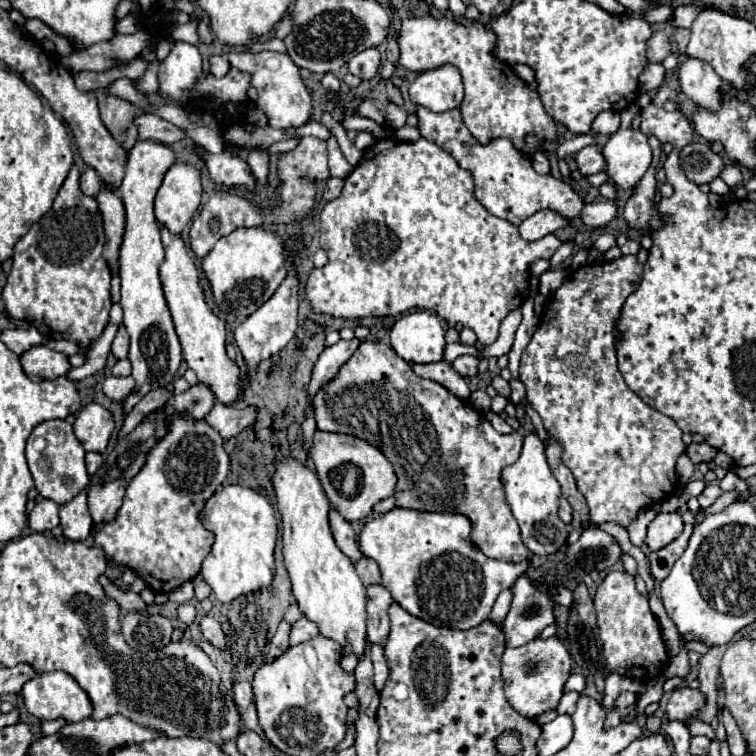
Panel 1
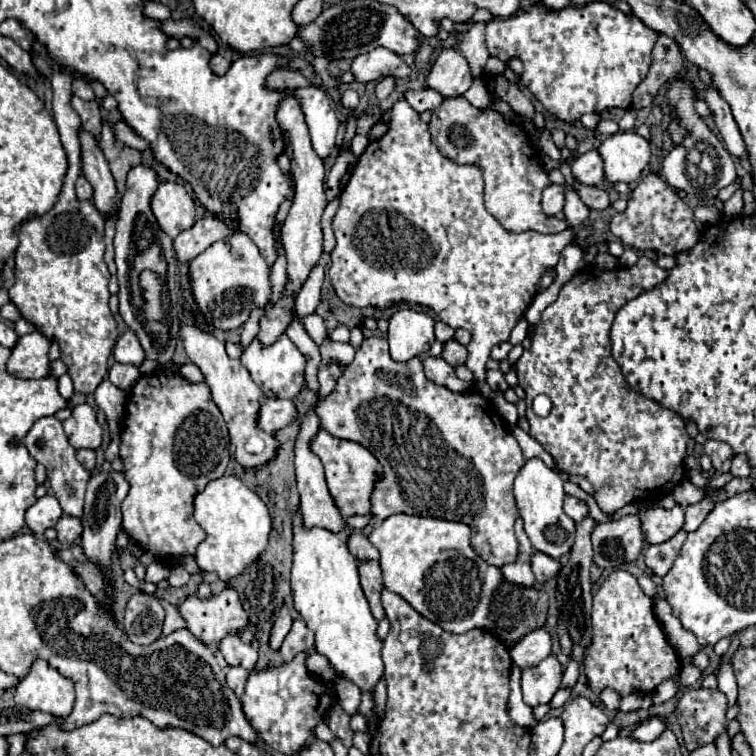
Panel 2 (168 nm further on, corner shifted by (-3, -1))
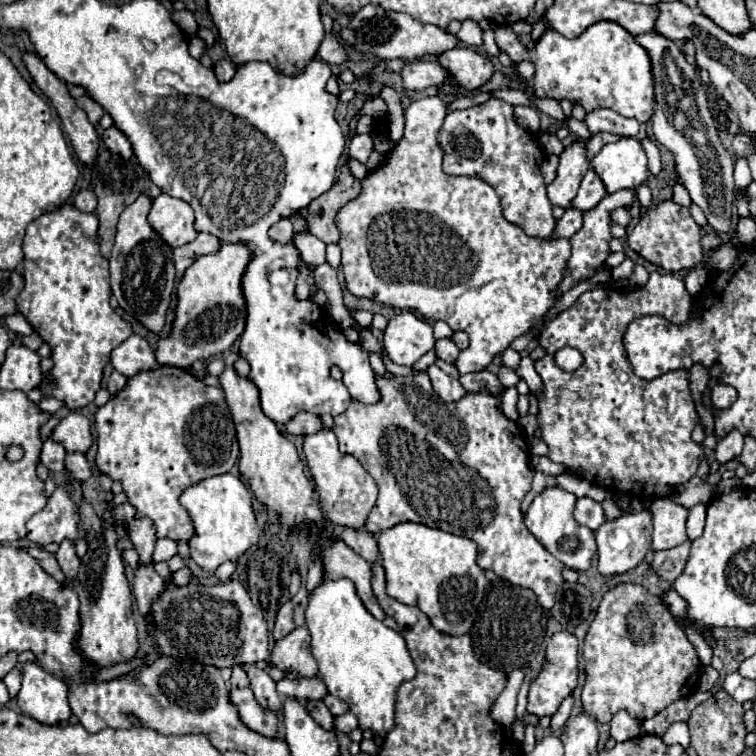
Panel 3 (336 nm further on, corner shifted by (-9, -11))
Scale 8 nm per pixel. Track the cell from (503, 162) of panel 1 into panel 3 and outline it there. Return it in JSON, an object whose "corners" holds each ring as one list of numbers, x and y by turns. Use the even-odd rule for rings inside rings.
{"corners":[[489,98,479,106,449,112,439,132,439,146,445,154,445,174,475,176,485,180,501,198,503,216,509,222,521,226,527,236,551,240,555,218,551,214,551,202,547,198,545,182,539,170,543,152,533,134,529,134,515,122,511,104,499,98]]}

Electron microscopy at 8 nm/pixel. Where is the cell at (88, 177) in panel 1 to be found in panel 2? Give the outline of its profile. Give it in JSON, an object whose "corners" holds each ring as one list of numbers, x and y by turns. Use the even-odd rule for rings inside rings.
{"corners":[[79,176,77,178,77,198,79,200,89,200,89,198,93,198,93,186,83,178,83,176]]}

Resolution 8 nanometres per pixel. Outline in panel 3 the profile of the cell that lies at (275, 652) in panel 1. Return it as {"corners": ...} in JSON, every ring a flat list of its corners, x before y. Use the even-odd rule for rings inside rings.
{"corners":[[287,600,285,604,281,604,277,618,275,618,275,630,273,630,275,640,285,638,293,628,295,628,295,624,293,624,293,604,291,604,291,600]]}

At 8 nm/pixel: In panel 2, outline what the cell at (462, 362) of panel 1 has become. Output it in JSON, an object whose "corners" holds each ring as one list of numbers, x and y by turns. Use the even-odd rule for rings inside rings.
{"corners":[[449,340,443,348,443,360,451,366,461,366,467,360,467,348,461,346,457,340]]}

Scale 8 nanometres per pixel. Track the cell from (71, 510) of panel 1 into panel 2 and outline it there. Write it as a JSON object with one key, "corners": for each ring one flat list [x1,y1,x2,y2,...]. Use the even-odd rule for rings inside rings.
{"corners":[[63,514,61,520,57,522,55,530,57,530,59,542,71,544,71,542,77,542,77,540,81,538,83,522,81,522,81,518,73,518,73,516,69,516,69,514]]}

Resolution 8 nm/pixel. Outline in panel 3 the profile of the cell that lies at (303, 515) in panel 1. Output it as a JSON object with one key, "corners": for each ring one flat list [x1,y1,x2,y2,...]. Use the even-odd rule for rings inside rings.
{"corners":[[323,580,309,596,309,606,305,612,307,628,311,634,311,654,319,664,321,680,325,682,329,694,341,698,349,704,349,710,357,716,361,730,371,730,379,736,385,736,395,726,395,700,397,688,415,676,415,666,405,646,405,640,399,632,387,628,383,622,375,620,361,598,355,592,351,580]]}

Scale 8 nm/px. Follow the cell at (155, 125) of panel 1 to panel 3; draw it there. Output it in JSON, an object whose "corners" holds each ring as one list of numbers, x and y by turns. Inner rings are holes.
{"corners":[[111,126,111,128,107,128,107,130,103,132,103,142,105,142,105,146,107,146,109,152,115,152,115,154,127,158,127,160,133,156,133,150,131,150,129,140,127,140,125,134,123,134,121,130,117,130,115,126]]}

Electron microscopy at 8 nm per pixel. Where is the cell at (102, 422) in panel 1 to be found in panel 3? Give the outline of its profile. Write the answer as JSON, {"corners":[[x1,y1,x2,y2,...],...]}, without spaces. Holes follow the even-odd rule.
{"corners":[[79,412,67,414,55,426,51,440,61,444,67,452,87,452,93,444,89,420]]}

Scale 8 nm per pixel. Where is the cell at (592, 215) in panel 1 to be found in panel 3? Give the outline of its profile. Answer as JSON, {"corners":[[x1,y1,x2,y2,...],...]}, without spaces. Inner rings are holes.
{"corners":[[567,208,565,214,557,220,553,238,571,238,581,228,581,224,583,224,583,212,575,208]]}

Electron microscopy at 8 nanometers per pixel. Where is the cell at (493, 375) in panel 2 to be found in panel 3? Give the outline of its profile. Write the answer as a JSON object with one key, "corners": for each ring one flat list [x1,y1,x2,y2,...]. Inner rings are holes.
{"corners":[[481,370,481,372,469,372,465,376,459,376,459,382,467,392,479,392,479,390,489,390,497,394,501,390,501,382,495,374]]}

